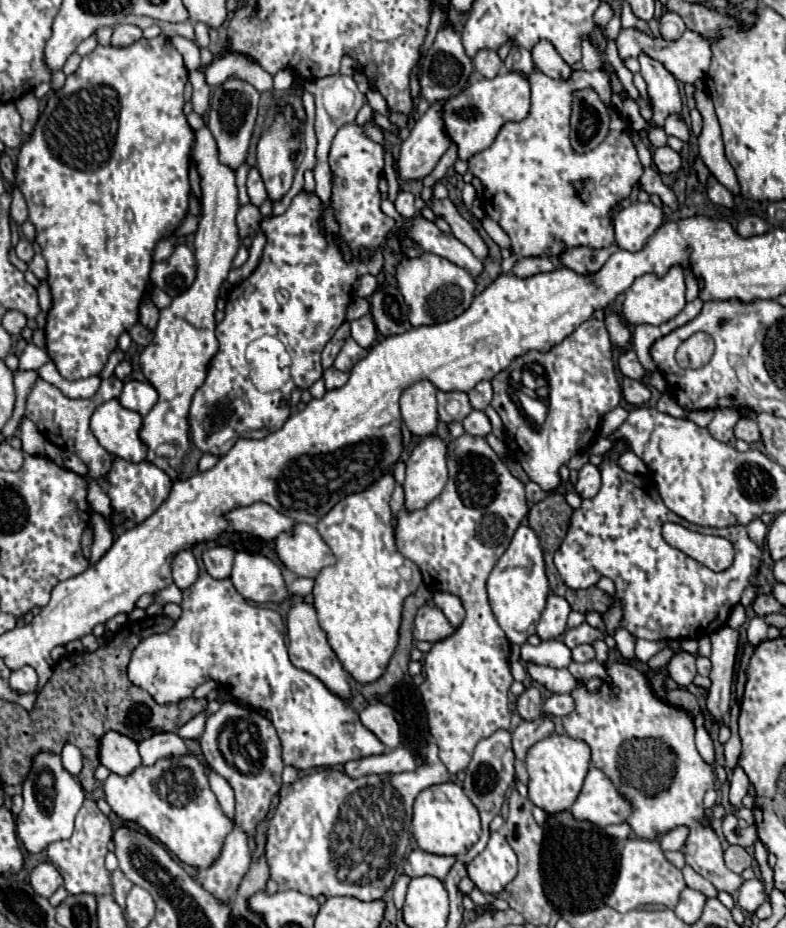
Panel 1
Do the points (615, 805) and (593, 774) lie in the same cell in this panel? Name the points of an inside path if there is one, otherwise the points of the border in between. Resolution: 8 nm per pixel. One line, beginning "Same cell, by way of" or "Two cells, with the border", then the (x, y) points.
Same cell, by way of (608, 806)

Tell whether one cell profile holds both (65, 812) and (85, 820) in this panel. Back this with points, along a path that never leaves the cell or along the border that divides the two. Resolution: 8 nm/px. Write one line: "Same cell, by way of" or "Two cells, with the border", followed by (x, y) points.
Two cells, with the border (46, 850), (52, 843), (72, 837), (75, 829), (76, 815), (82, 808), (86, 797)

